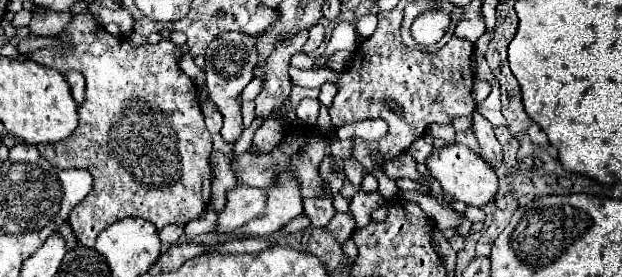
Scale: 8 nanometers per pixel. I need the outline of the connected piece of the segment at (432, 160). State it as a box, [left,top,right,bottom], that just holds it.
[426,143,498,207]

